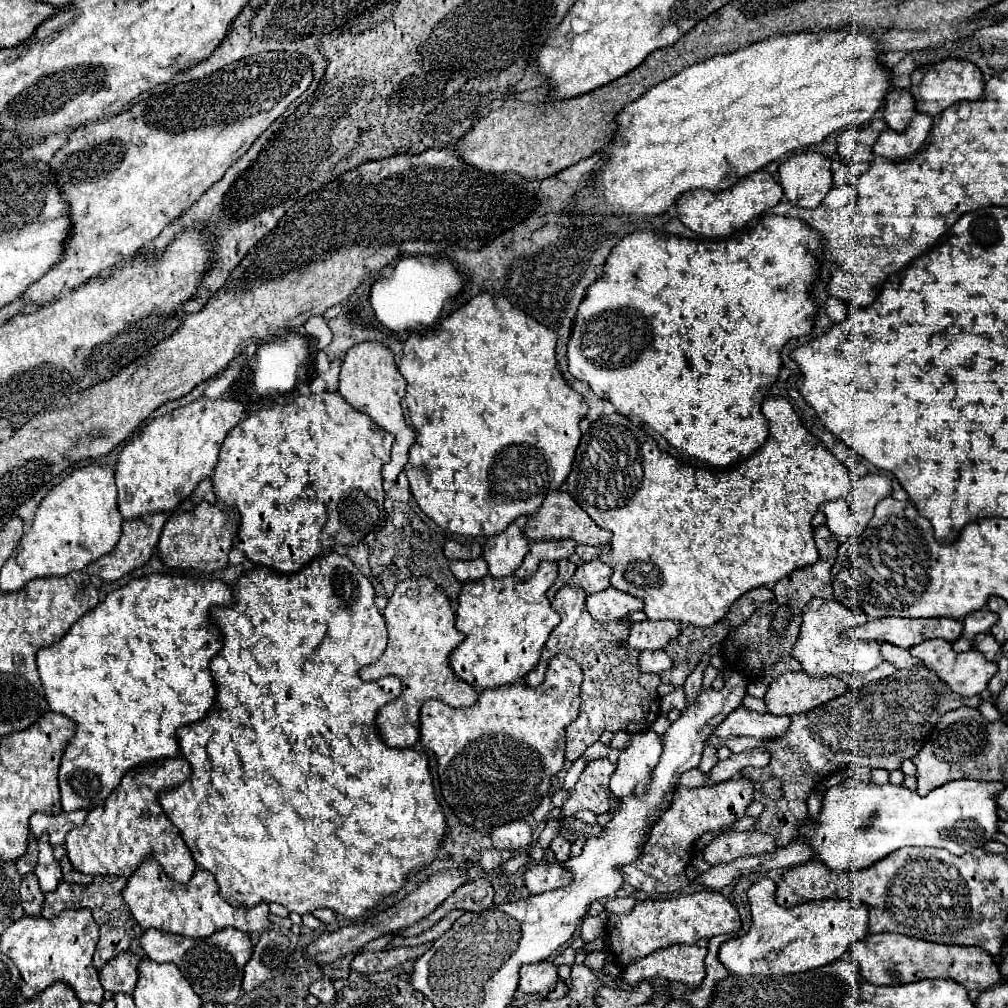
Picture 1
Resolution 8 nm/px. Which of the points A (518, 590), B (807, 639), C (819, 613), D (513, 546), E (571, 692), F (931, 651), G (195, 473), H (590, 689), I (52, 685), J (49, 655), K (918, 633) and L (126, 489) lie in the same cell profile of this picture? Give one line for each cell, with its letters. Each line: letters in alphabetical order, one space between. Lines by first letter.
A
B C
D
E
F
G L
H
I J
K

